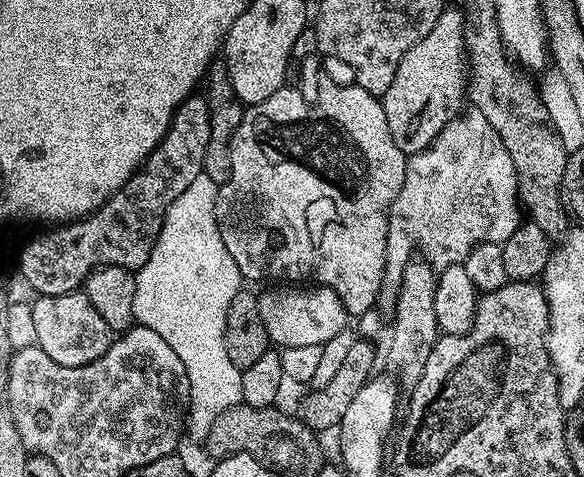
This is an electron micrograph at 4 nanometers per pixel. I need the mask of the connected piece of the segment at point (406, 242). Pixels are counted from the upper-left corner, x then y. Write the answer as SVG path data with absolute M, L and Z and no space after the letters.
M472 108L470 112L464 112L458 119L449 122L429 149L408 156L401 191L397 191L397 199L393 199L393 207L389 211L383 272L384 294L391 295L398 290L403 269L413 259L414 253L411 252L414 249L420 249L423 252L420 253L422 260L442 271L451 265L460 264L469 251L481 243L507 241L521 224L517 171L513 167L513 159L509 159L509 151L505 151L505 143L501 143L501 135L489 127L489 119L485 119L485 115L481 115L477 108Z

